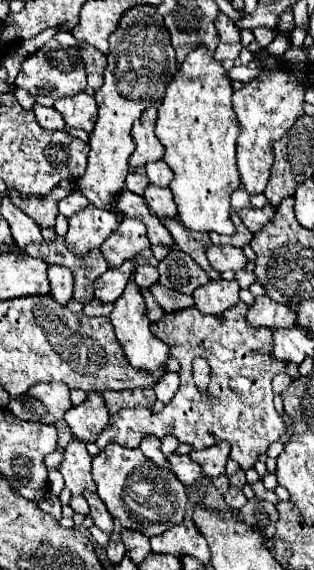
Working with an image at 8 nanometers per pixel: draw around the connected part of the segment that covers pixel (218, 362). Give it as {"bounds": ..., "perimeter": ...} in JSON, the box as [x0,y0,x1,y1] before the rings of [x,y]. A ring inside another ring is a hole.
{"bounds":[96,303,286,469],"perimeter":[[[238,303],[218,317],[202,315],[196,307],[190,307],[178,311],[178,315],[164,315],[162,321],[152,323],[150,331],[162,343],[170,345],[170,357],[180,363],[180,387],[160,413],[154,413],[152,409],[126,409],[112,415],[96,445],[104,449],[114,441],[122,447],[134,449],[148,435],[158,439],[174,435],[178,443],[186,443],[192,449],[204,449],[226,441],[232,447],[230,457],[242,469],[254,467],[258,457],[266,453],[268,445],[286,433],[286,425],[272,405],[274,393],[270,393],[272,377],[286,371],[286,363],[272,357],[272,331],[250,327],[246,323],[246,313],[246,303]],[[196,357],[204,357],[210,365],[206,393],[202,393],[192,379],[192,361]]]}

